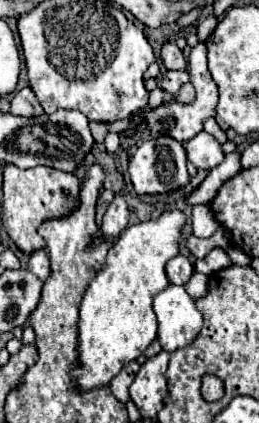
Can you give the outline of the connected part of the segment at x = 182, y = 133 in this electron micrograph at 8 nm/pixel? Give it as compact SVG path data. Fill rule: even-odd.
M198 42L190 56L188 56L188 72L192 76L192 84L196 88L196 100L192 104L180 104L180 102L170 102L170 104L162 104L158 108L152 108L148 112L142 114L140 120L136 120L130 128L128 128L128 134L132 134L136 130L138 124L142 124L142 120L152 128L152 134L158 136L158 134L168 134L180 142L186 142L190 138L194 138L200 130L202 130L202 124L206 118L210 116L216 116L216 104L218 104L218 86L216 82L212 80L210 72L208 72L208 66L206 66L206 44L204 42Z

